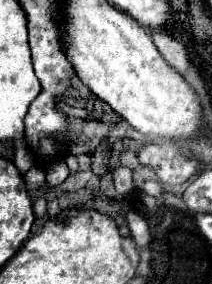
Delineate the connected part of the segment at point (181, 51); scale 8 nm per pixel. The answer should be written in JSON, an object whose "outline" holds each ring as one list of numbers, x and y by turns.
{"outline":[[152,31,150,37,154,39,154,45,158,47,160,55,162,55,180,75,186,75,189,57,184,45,176,41,174,37,170,37,170,35,166,35,166,33,160,33,160,31]]}

